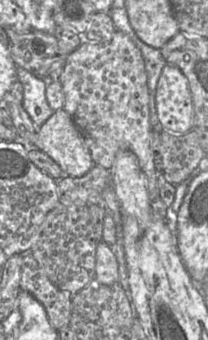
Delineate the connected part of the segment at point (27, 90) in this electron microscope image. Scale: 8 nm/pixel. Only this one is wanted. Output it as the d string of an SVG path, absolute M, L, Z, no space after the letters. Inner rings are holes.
M17 67L17 78L22 84L22 106L36 128L41 127L54 113L50 108L45 92L47 80L36 77L22 67Z

